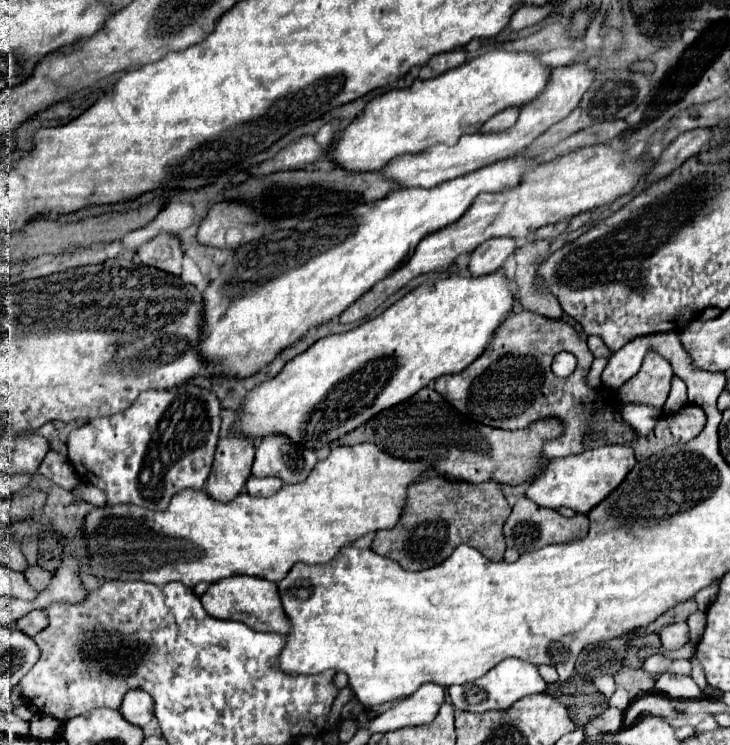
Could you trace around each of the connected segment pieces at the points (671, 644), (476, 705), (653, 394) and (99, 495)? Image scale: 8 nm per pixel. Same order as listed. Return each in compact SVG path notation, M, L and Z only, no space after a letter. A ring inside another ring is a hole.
M680 622L680 624L672 624L668 628L662 628L660 638L662 638L662 646L666 650L678 650L678 648L682 648L690 640L688 624Z
M502 660L496 668L492 668L488 674L484 674L480 680L474 680L472 684L460 684L460 686L450 686L450 700L458 710L464 712L488 712L488 710L508 710L516 700L538 694L546 690L546 682L540 678L538 670L534 664L524 664L522 660Z
M648 352L640 372L618 390L618 400L622 404L648 404L662 408L668 398L672 376L670 362L658 352Z
M76 484L74 488L72 488L72 494L76 494L78 498L82 498L82 500L95 505L102 506L106 504L106 496L102 490L98 490L96 486L92 486L92 484Z

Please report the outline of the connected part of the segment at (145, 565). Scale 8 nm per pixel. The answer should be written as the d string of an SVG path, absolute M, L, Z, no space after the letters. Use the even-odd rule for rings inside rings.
M376 444L334 446L326 460L320 460L306 482L286 484L270 498L236 496L230 504L222 504L196 490L178 492L166 512L142 512L134 518L128 504L96 508L86 516L86 540L92 556L92 570L104 580L144 580L150 584L168 584L172 580L194 588L198 582L218 582L230 576L256 576L280 582L294 564L326 564L340 548L356 542L368 532L388 530L398 524L408 486L416 484L430 470L430 460L404 460L382 452Z

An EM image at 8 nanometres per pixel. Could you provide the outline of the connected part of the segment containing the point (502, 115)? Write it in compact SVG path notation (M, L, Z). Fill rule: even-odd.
M520 108L502 110L502 112L498 112L496 116L492 116L492 118L480 128L480 132L502 132L502 130L508 130L510 126L516 124L518 114L520 114Z

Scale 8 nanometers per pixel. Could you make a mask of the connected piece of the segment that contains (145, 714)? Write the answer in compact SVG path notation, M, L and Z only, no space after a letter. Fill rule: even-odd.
M142 688L128 690L120 706L120 712L128 722L136 726L146 726L154 718L154 700Z

